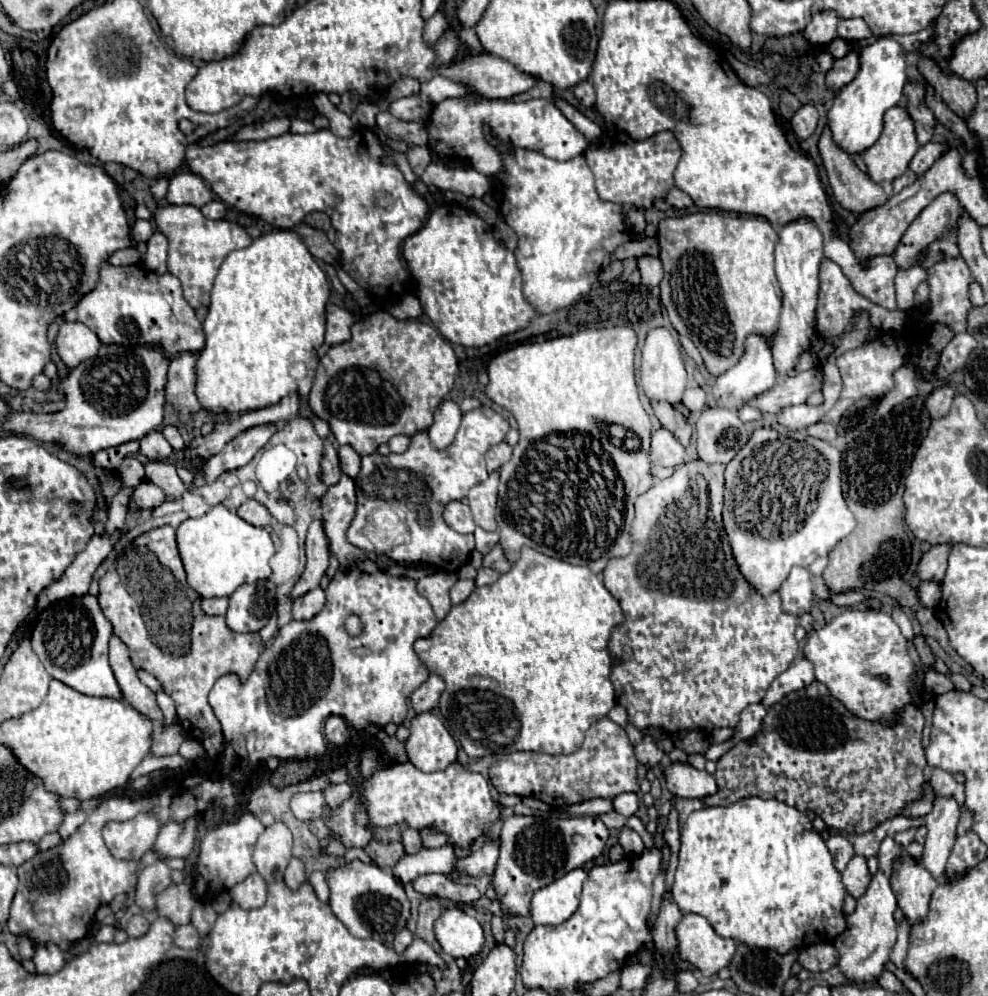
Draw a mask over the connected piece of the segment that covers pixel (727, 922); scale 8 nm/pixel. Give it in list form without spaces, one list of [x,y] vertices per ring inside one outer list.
[[[756,796],[734,802],[732,806],[702,808],[692,812],[686,820],[680,842],[678,868],[672,886],[674,902],[682,912],[696,912],[708,918],[722,938],[734,938],[748,946],[786,954],[794,948],[832,942],[846,930],[846,890],[840,874],[834,868],[824,840],[812,830],[812,822],[806,814],[796,808]]]

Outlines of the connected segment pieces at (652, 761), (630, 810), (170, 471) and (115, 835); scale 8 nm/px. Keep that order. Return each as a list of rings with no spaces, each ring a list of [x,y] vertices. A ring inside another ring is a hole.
[[[646,734],[646,736],[642,738],[642,742],[640,742],[634,750],[636,750],[636,760],[638,760],[640,764],[648,766],[648,768],[656,766],[656,764],[660,762],[662,754],[664,754],[664,752],[658,748],[658,740],[656,740],[654,736],[650,736],[650,734]]]
[[[634,792],[620,794],[618,798],[614,798],[614,810],[620,812],[622,816],[632,816],[638,810],[638,804],[640,804],[640,798]]]
[[[148,462],[144,466],[144,470],[146,470],[146,478],[148,480],[152,480],[154,484],[158,484],[162,490],[166,490],[168,500],[180,498],[182,492],[186,490],[186,486],[178,478],[176,466],[172,462]]]
[[[140,812],[134,822],[108,822],[102,830],[108,850],[116,858],[142,858],[154,844],[160,820],[154,812]]]

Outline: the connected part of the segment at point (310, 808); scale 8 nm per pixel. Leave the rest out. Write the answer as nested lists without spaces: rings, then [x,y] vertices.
[[[298,792],[290,798],[290,810],[300,820],[324,818],[328,808],[324,804],[324,796],[320,792]]]

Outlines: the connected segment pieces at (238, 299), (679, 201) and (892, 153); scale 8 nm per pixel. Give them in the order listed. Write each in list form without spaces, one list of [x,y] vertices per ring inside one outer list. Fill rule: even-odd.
[[[284,230],[284,232],[270,232],[264,234],[260,238],[256,238],[248,248],[242,250],[234,250],[226,256],[224,264],[220,266],[220,272],[214,280],[212,292],[210,292],[210,308],[206,314],[206,320],[202,324],[204,328],[204,350],[200,350],[200,354],[196,354],[196,386],[194,386],[194,394],[202,406],[202,410],[208,410],[210,414],[240,414],[240,412],[248,412],[248,410],[258,410],[258,408],[266,408],[272,406],[276,402],[280,402],[284,396],[298,392],[302,398],[306,398],[310,394],[312,388],[312,378],[314,378],[314,370],[316,370],[316,362],[318,362],[318,348],[324,342],[324,324],[326,324],[326,316],[324,316],[324,308],[330,296],[330,282],[326,278],[326,274],[322,272],[322,268],[316,264],[314,256],[308,252],[306,244],[298,238],[296,232]]]
[[[672,188],[664,200],[666,200],[670,206],[676,206],[676,208],[688,208],[688,206],[692,206],[690,196],[684,194],[684,192],[678,190],[678,188]]]
[[[894,106],[884,114],[884,130],[882,130],[878,142],[872,144],[868,150],[864,150],[860,156],[866,164],[868,178],[872,178],[872,182],[880,184],[880,182],[892,182],[894,178],[904,174],[908,170],[908,164],[910,164],[912,156],[916,154],[916,150],[918,150],[918,142],[916,142],[916,134],[914,134],[914,122],[904,108]]]

